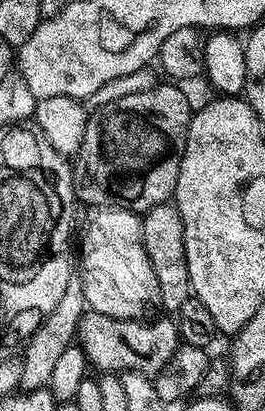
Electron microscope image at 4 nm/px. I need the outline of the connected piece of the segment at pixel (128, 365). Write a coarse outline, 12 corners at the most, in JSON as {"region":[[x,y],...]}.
{"region":[[90,309],[77,345],[99,373],[154,376],[181,346],[174,322]]}

